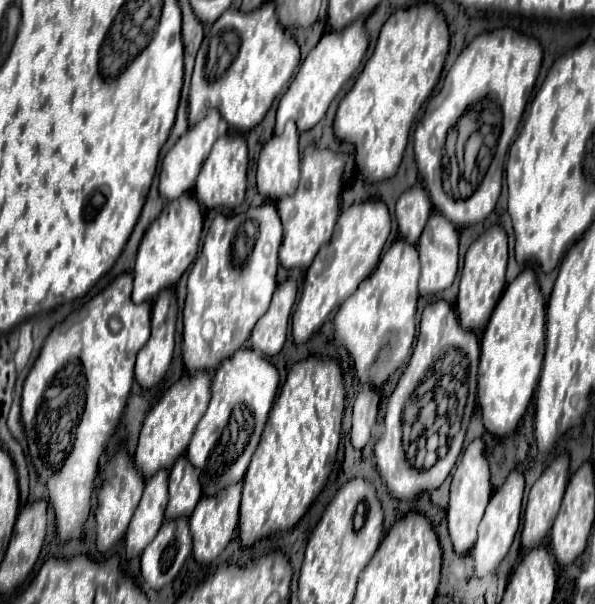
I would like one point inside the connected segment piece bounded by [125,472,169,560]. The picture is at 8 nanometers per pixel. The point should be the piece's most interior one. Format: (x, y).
(148, 517)

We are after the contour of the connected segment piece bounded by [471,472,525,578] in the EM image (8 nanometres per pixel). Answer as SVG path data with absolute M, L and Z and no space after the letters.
M511 472L509 478L505 480L505 484L495 490L495 494L489 500L489 506L485 510L485 516L479 524L479 538L477 544L473 548L473 562L475 562L475 574L479 578L491 574L497 570L497 566L503 562L503 558L507 556L513 538L517 534L519 522L521 522L521 506L523 506L523 490L525 490L525 480L521 472Z

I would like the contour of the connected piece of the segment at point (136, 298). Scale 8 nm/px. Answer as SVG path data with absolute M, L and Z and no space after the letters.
M191 194L181 196L179 200L173 200L163 208L159 218L151 224L151 228L143 236L143 242L137 252L137 262L133 270L133 276L135 276L133 302L135 304L153 302L161 290L171 288L179 282L179 278L185 274L185 270L191 266L191 262L197 256L201 230L203 230L201 206Z

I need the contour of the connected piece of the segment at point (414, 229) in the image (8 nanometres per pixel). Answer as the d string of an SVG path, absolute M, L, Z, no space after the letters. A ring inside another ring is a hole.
M417 184L415 188L401 194L401 198L397 200L397 206L395 206L395 216L399 222L401 238L411 244L417 244L431 212L433 212L431 200L421 184Z

